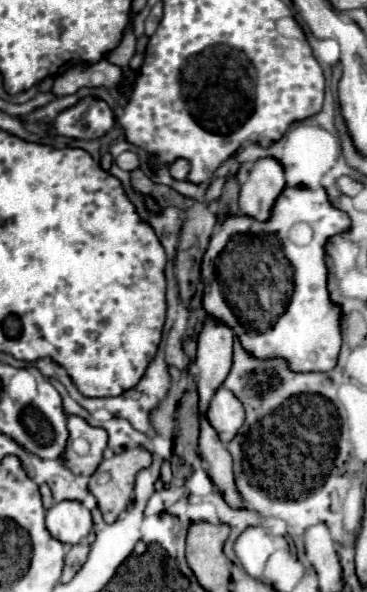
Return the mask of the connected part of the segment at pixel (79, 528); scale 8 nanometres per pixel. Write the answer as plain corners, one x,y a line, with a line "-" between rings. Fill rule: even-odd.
62,500
46,512
46,528
64,544
78,544
92,530
92,516
78,500

